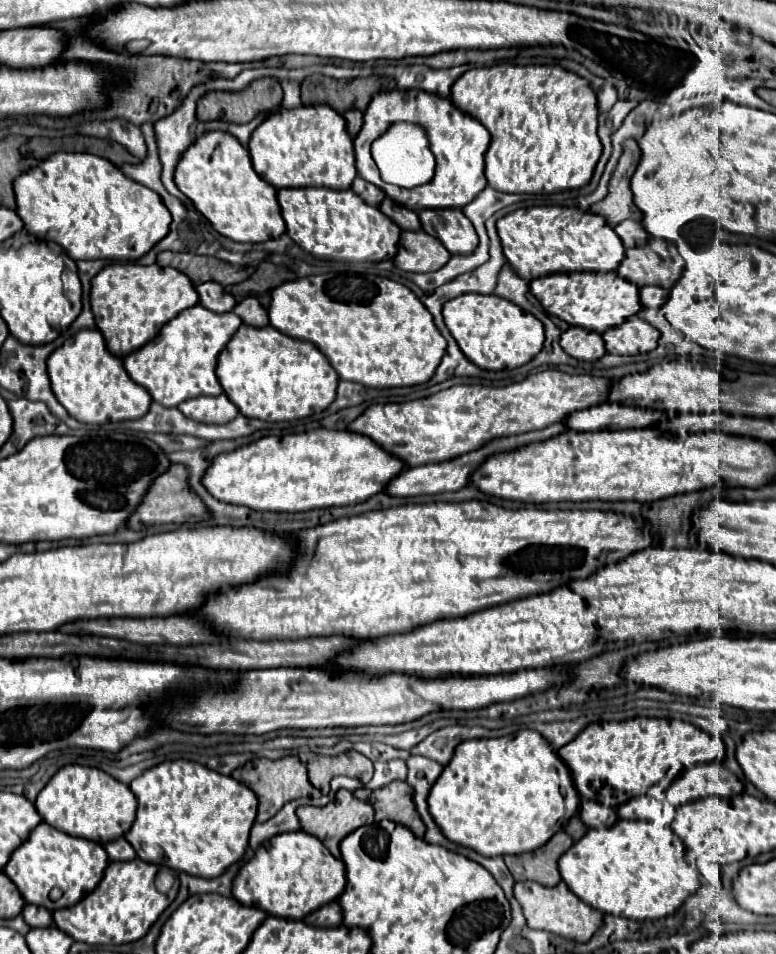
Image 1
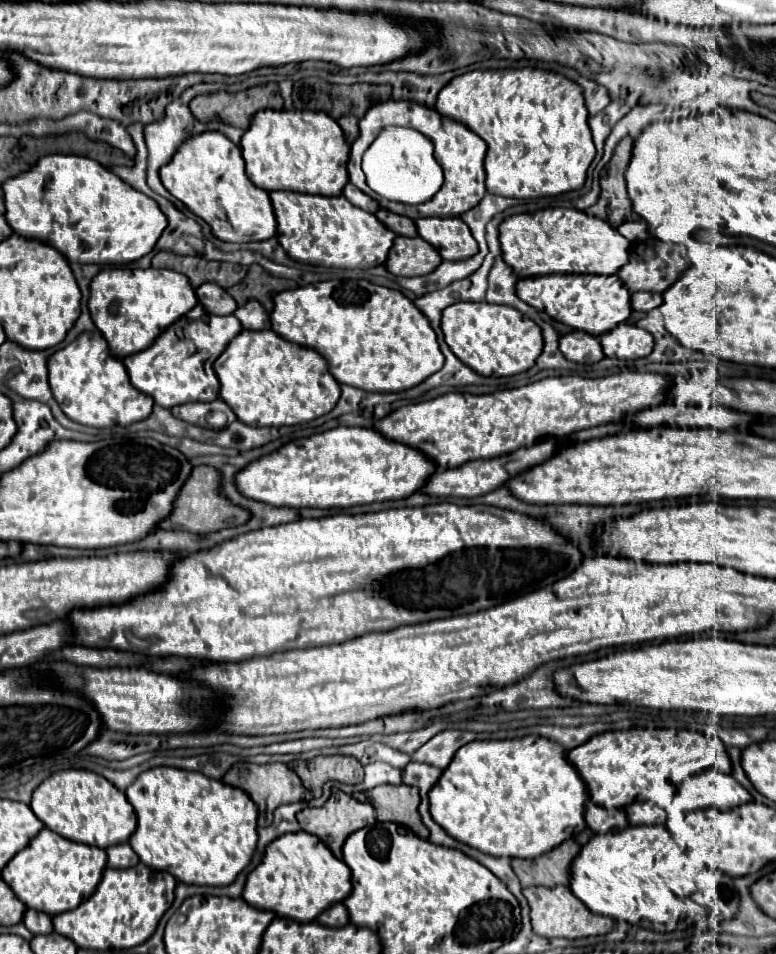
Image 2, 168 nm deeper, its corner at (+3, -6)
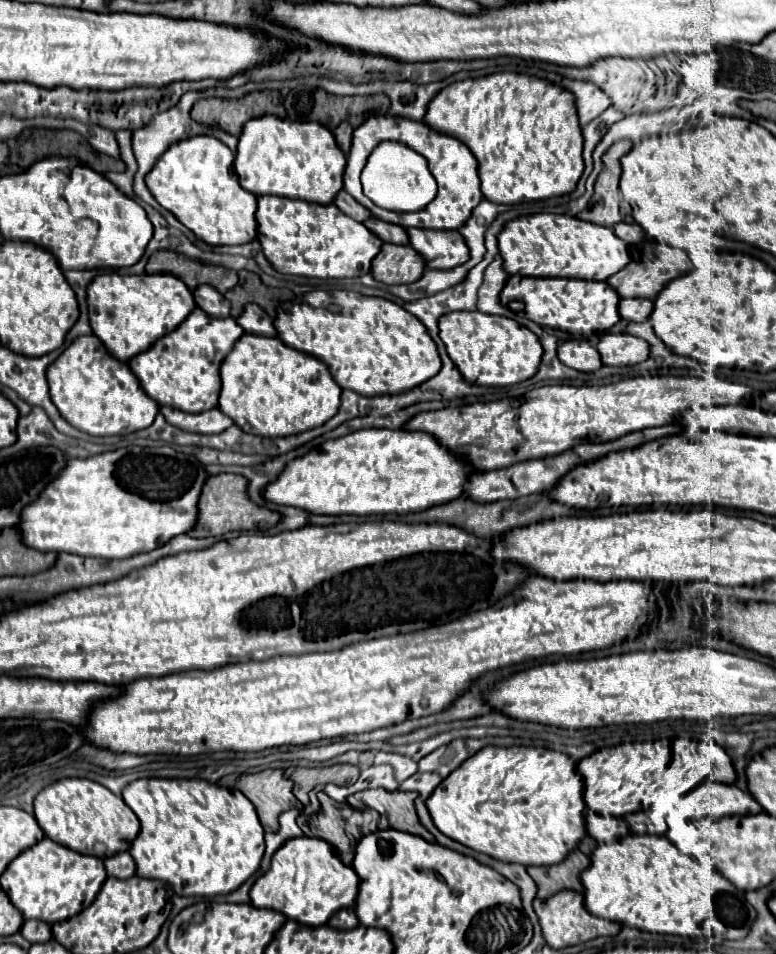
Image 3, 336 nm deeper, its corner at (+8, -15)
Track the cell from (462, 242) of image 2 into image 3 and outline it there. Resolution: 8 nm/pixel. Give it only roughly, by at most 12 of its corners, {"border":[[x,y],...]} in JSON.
{"border":[[407,228],[409,246],[427,268],[469,260],[457,230]]}

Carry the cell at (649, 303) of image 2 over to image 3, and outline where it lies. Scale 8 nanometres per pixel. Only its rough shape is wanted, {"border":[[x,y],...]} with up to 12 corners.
{"border":[[623,298],[619,302],[621,318],[643,322],[653,310],[645,298]]}

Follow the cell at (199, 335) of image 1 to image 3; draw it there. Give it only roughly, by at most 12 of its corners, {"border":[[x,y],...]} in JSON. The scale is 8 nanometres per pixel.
{"border":[[195,308],[129,360],[183,412],[217,406],[219,366],[245,330]]}

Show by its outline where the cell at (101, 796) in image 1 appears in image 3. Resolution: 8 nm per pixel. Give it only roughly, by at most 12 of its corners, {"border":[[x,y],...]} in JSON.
{"border":[[87,778],[35,798],[47,838],[97,858],[129,850],[139,818]]}

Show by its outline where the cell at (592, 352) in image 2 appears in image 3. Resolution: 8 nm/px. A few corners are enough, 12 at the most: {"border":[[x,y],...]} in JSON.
{"border":[[567,340],[559,360],[569,368],[593,372],[603,366],[587,340]]}

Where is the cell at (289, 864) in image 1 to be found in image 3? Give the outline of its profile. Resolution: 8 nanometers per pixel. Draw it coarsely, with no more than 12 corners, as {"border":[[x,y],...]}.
{"border":[[321,838],[287,840],[251,902],[305,926],[355,904],[359,878]]}

